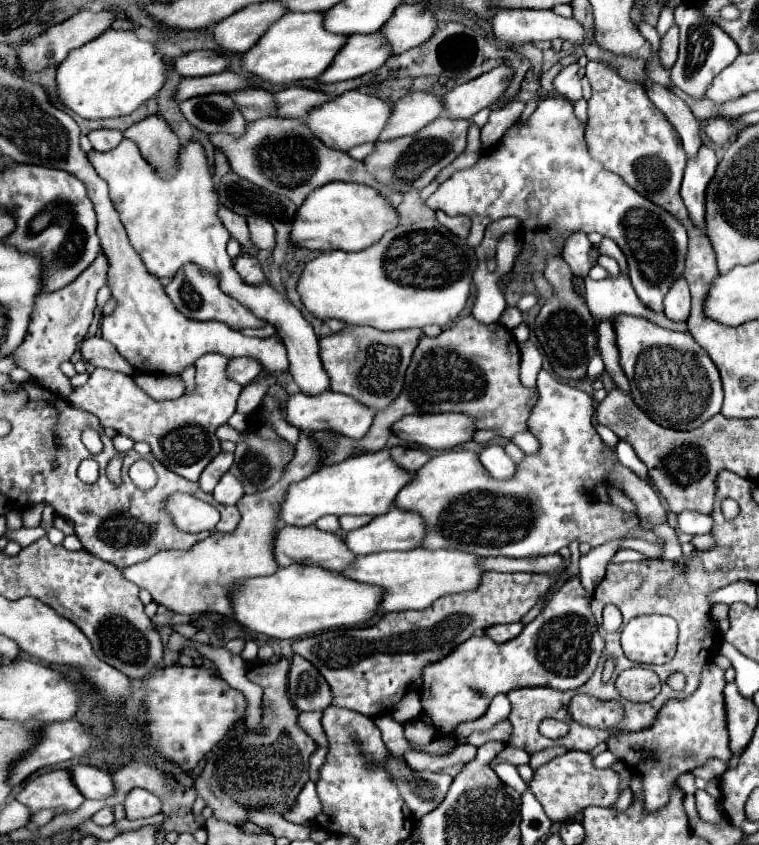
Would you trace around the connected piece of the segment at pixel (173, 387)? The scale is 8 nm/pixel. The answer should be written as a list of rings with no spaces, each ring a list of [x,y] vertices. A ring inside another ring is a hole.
[[[136,374],[136,384],[156,400],[172,400],[184,394],[182,376],[152,376],[152,374]]]

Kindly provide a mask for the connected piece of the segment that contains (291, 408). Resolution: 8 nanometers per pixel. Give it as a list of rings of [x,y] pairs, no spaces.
[[[302,392],[290,394],[286,402],[288,410],[288,422],[296,428],[302,428],[304,432],[314,432],[314,430],[334,430],[338,434],[344,434],[348,438],[360,440],[372,426],[372,418],[376,414],[374,408],[368,408],[360,404],[356,398],[338,394],[338,392],[322,392],[318,396],[306,396]]]

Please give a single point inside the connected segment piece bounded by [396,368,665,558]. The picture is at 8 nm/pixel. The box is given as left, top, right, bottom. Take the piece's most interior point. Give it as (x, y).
(549, 502)

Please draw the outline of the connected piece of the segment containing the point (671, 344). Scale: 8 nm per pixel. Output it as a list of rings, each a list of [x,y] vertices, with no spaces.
[[[628,314],[616,316],[612,322],[616,332],[616,344],[620,350],[620,366],[630,380],[632,398],[656,424],[674,430],[694,430],[720,412],[724,394],[718,368],[712,362],[712,358],[704,352],[704,348],[700,348],[688,332],[666,330],[648,322],[646,318]]]

